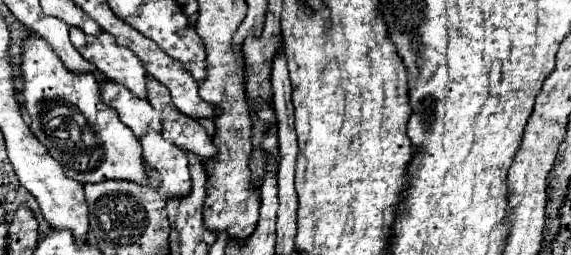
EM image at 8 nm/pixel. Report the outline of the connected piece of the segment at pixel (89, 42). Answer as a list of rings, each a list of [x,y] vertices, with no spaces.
[[[70,28],[70,40],[74,48],[112,82],[126,86],[138,98],[148,96],[146,90],[148,72],[144,64],[138,60],[138,56],[132,50],[118,46],[114,36],[106,32],[98,36],[90,36],[80,32],[80,28]]]

